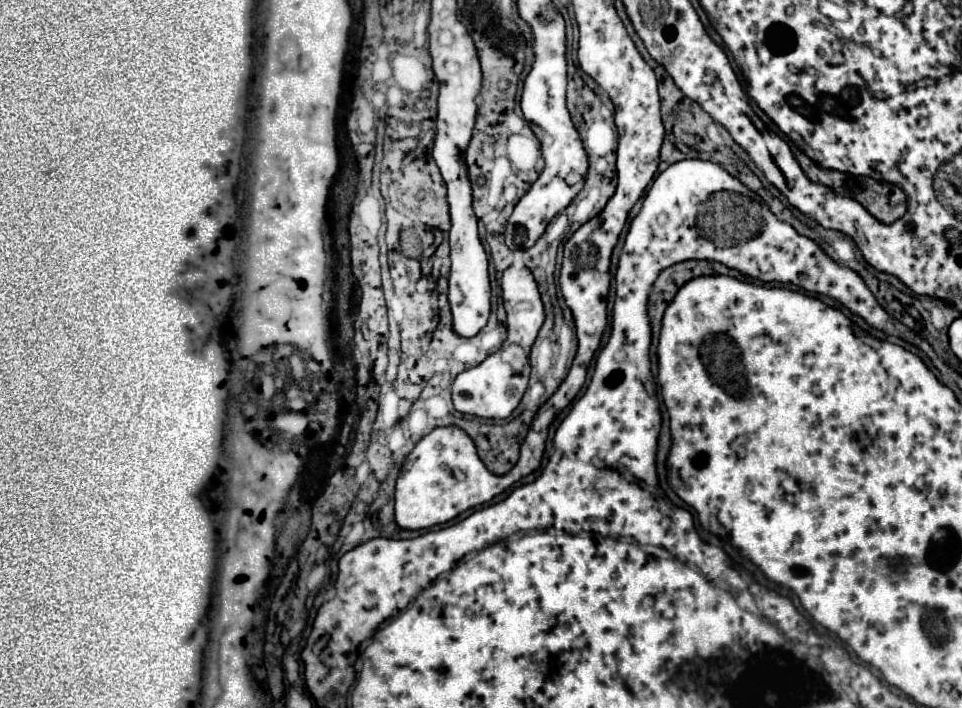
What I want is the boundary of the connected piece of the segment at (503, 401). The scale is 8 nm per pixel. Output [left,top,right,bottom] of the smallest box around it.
[453,352,531,418]

